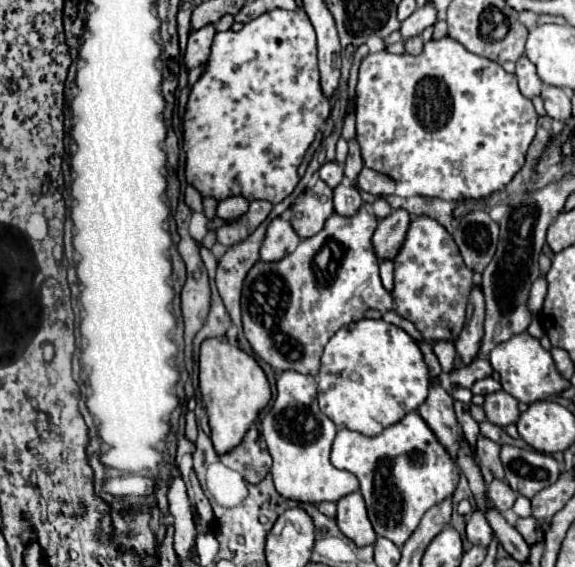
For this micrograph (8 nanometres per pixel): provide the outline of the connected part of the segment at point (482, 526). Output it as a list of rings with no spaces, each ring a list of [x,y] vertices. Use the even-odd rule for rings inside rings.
[[[473,510],[471,520],[467,522],[467,538],[471,544],[475,546],[489,546],[489,542],[493,540],[493,528],[489,526],[485,514],[481,510]]]

